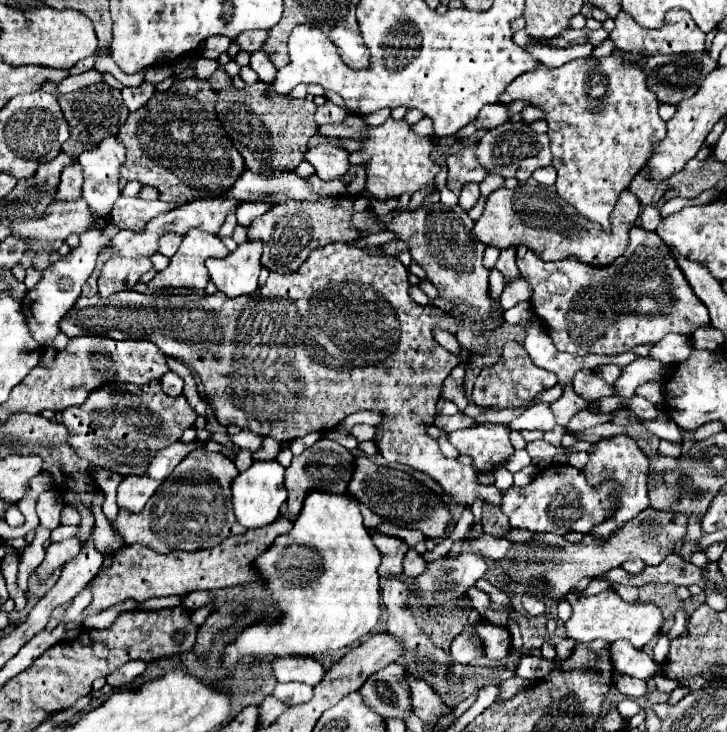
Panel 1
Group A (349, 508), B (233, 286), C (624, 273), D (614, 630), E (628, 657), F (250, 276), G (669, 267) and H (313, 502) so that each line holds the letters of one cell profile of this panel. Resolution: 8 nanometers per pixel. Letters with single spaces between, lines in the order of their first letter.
A H
B F
C G
D
E

